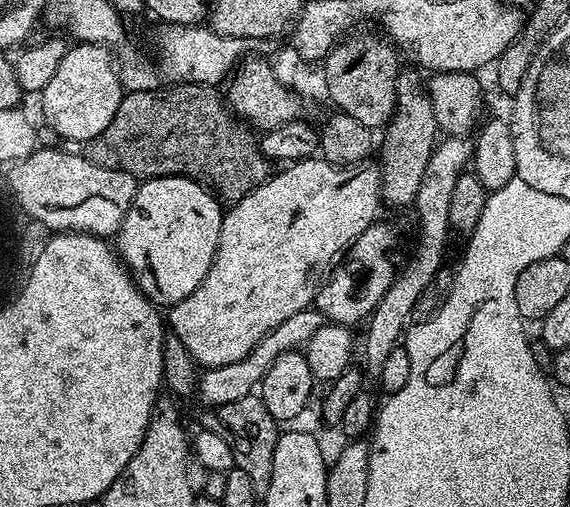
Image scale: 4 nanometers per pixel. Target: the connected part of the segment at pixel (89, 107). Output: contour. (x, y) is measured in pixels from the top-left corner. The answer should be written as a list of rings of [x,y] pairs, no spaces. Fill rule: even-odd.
[[[76,43],[68,47],[61,66],[53,73],[49,86],[41,93],[43,116],[59,136],[67,140],[97,140],[101,130],[113,122],[117,106],[121,106],[125,89],[119,80],[116,61],[111,61],[112,49],[101,44]]]

